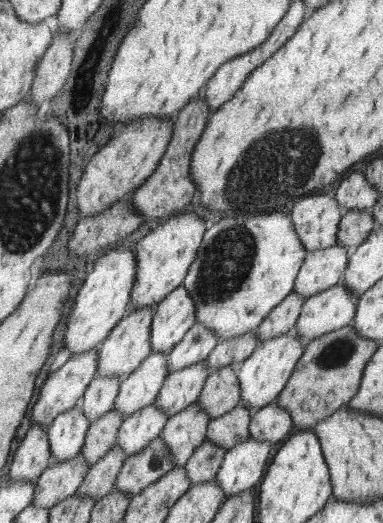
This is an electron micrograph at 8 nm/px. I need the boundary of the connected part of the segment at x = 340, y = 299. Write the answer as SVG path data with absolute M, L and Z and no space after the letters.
M341 281L306 300L296 324L296 333L307 348L318 337L347 327L354 319L356 309L357 298Z

